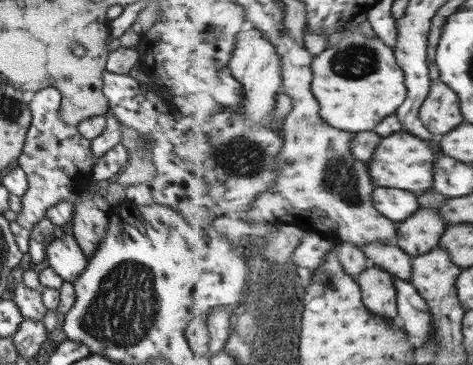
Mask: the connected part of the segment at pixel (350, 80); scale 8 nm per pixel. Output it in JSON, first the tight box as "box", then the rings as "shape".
{"box":[312,32,408,133],"shape":[[[363,32],[343,34],[335,46],[325,49],[314,57],[312,71],[314,74],[312,91],[321,106],[321,116],[324,117],[325,122],[337,129],[353,133],[376,130],[375,126],[389,114],[395,114],[399,106],[405,102],[405,98],[408,98],[406,74],[397,62],[396,51],[377,35],[367,38]]]}

